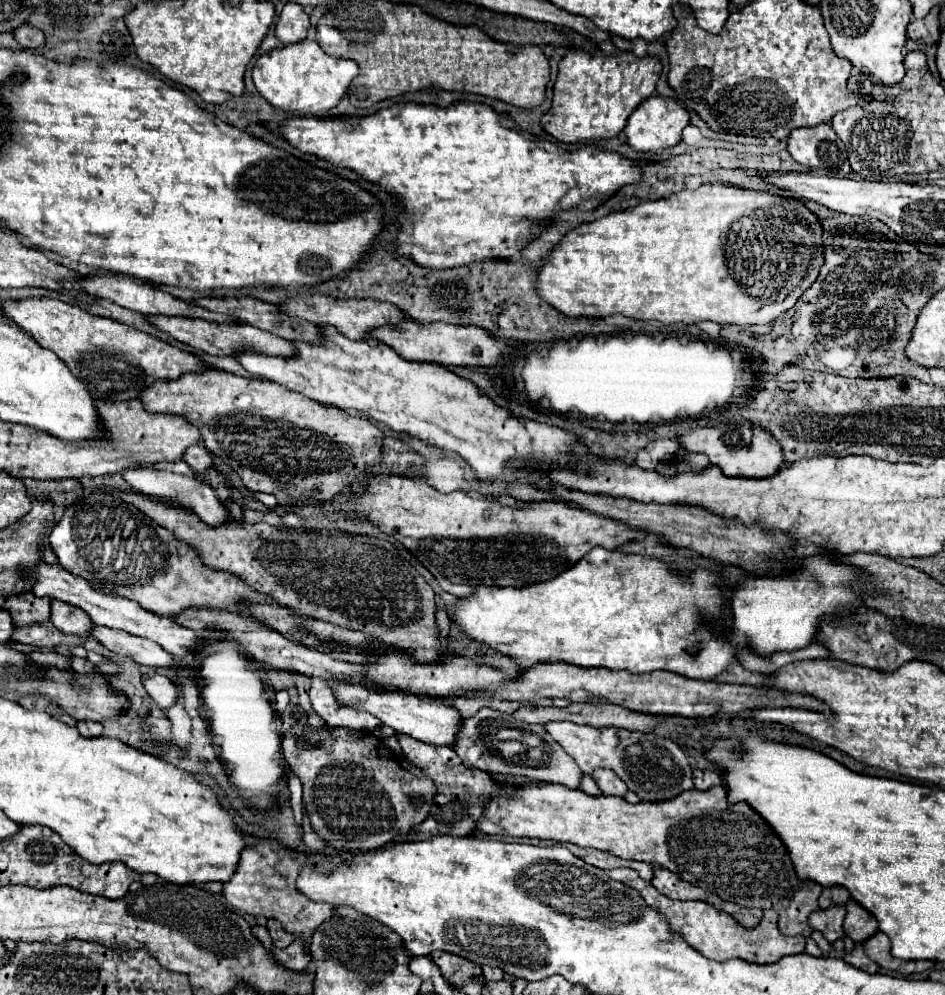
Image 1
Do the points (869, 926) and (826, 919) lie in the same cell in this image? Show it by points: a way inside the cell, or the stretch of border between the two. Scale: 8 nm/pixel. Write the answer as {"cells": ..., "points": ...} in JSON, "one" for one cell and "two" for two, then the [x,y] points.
{"cells":"two","points":[[845,933],[843,929],[843,923],[846,917],[846,907]]}

